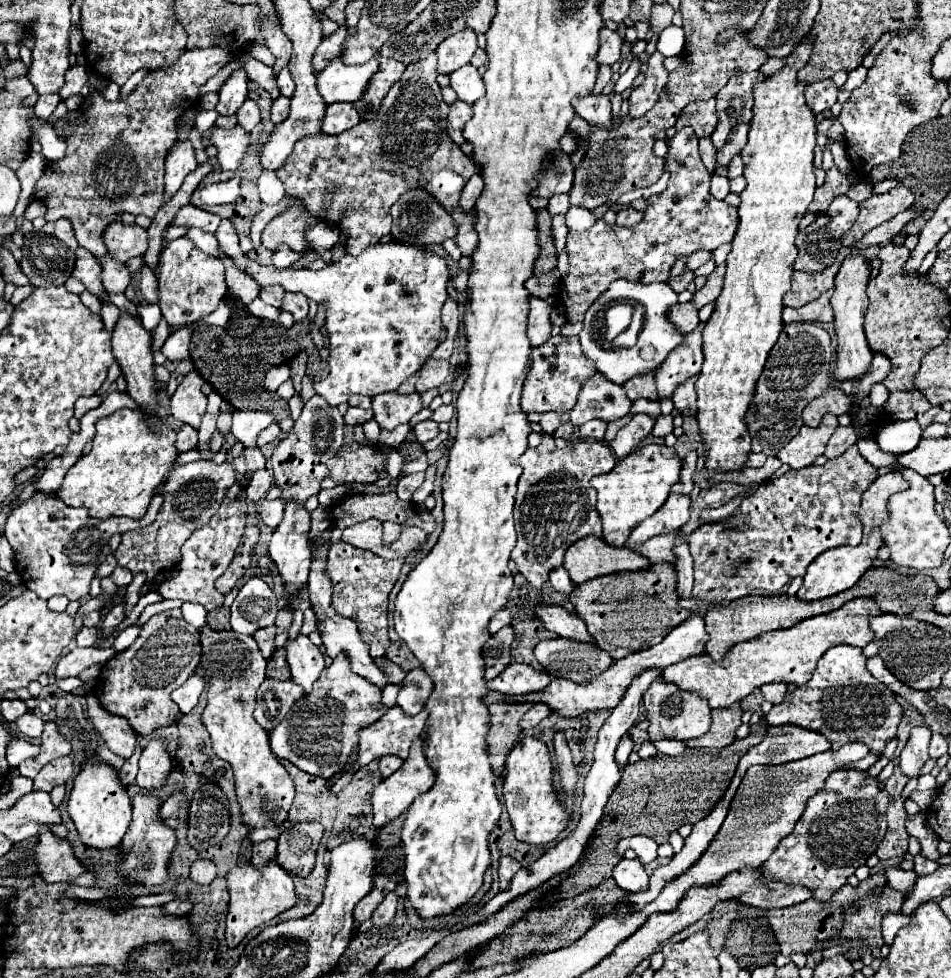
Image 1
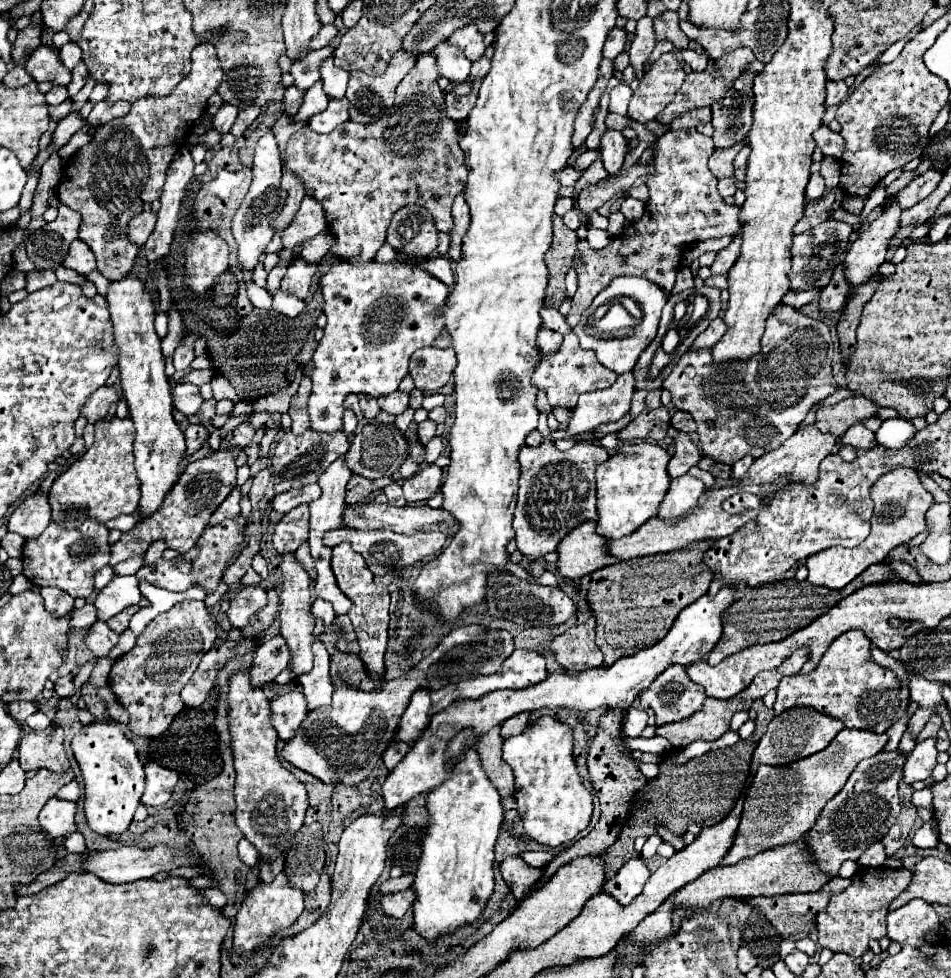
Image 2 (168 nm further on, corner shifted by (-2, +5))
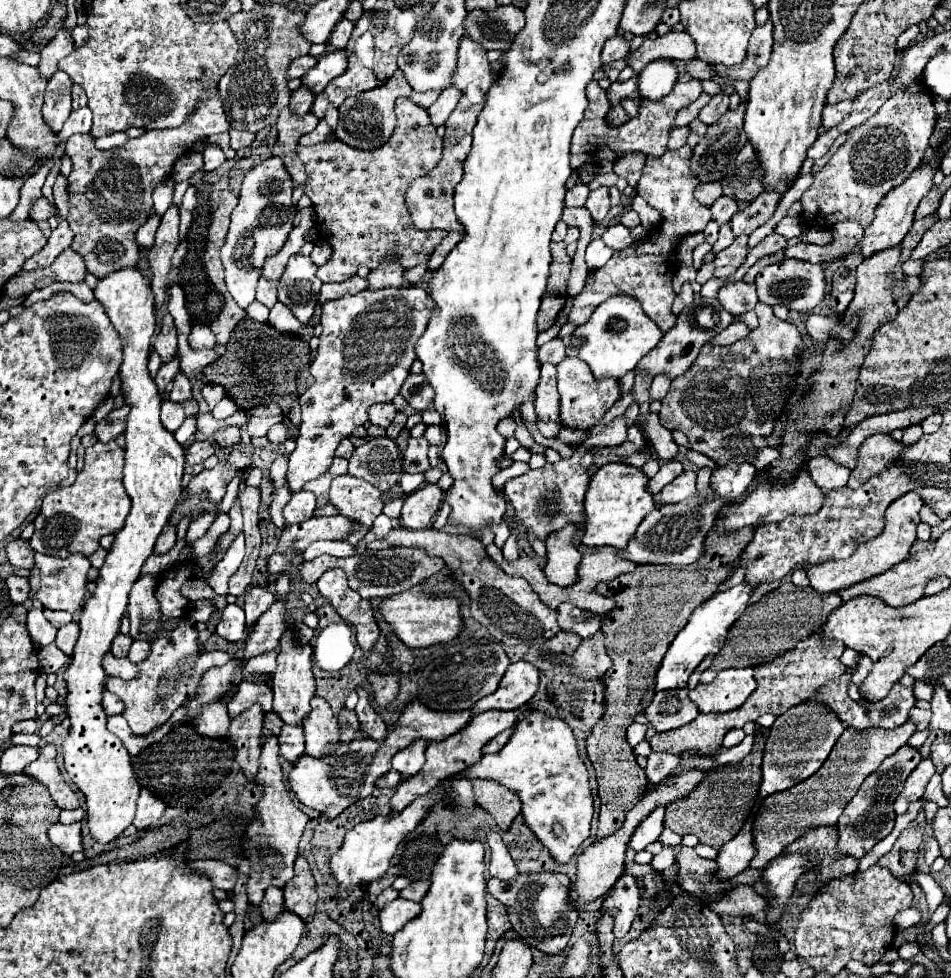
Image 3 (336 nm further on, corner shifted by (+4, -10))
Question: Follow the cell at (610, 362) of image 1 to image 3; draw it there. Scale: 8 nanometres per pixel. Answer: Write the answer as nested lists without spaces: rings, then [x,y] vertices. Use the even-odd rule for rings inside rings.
[[[613,295],[593,311],[593,315],[587,323],[579,325],[573,331],[573,335],[565,337],[563,341],[567,347],[567,355],[583,359],[591,367],[597,381],[603,381],[603,379],[619,381],[623,375],[633,371],[633,367],[637,365],[637,359],[641,359],[641,355],[649,353],[657,345],[661,335],[663,333],[657,327],[657,323],[653,323],[645,315],[641,303],[635,297]],[[613,321],[617,321],[617,323],[613,323]],[[573,337],[583,339],[583,345],[573,347],[571,345]]]

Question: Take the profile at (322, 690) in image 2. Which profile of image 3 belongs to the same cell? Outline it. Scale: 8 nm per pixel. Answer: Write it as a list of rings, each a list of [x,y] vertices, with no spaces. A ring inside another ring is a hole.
[[[315,695],[311,701],[311,713],[303,719],[303,735],[307,743],[307,753],[313,757],[321,757],[331,749],[327,743],[339,741],[339,729],[335,723],[335,715],[331,705],[321,697]]]

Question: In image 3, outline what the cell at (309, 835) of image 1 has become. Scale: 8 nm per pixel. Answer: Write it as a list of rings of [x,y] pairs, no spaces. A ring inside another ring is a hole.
[[[299,855],[295,861],[295,877],[283,887],[283,897],[285,909],[297,913],[303,921],[313,919],[317,903],[317,883],[303,855]]]

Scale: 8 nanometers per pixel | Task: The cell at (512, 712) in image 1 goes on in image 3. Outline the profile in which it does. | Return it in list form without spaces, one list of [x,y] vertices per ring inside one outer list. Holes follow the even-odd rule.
[[[471,779],[475,789],[475,801],[479,807],[489,811],[497,825],[505,831],[509,829],[511,821],[519,815],[521,803],[513,791],[503,787],[501,783],[495,783],[491,779]]]

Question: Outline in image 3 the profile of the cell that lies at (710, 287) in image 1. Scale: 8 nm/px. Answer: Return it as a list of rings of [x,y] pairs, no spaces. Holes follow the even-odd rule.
[[[739,235],[735,237],[733,245],[715,255],[713,277],[729,279],[737,271],[737,267],[745,261],[745,257],[747,257],[747,235]]]

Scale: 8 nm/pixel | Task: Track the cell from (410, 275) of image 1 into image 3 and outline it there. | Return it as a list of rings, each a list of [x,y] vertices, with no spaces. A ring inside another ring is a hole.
[[[415,285],[379,291],[365,289],[357,295],[325,301],[321,307],[323,333],[317,355],[311,361],[315,381],[301,395],[301,431],[297,447],[289,457],[287,481],[293,493],[329,469],[339,441],[367,421],[371,405],[393,401],[417,359],[415,345],[435,311],[431,295]]]

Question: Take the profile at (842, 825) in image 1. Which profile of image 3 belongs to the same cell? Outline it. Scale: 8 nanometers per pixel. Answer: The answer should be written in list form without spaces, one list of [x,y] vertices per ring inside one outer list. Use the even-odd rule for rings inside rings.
[[[909,745],[901,747],[897,753],[887,757],[877,771],[873,771],[859,787],[857,795],[847,803],[843,815],[839,817],[837,831],[839,831],[839,843],[837,849],[843,855],[851,855],[855,859],[861,859],[867,851],[873,849],[875,843],[885,839],[895,825],[895,811],[893,811],[893,801],[901,793],[901,787],[909,773],[917,767],[921,761],[921,755],[917,749],[911,749]]]

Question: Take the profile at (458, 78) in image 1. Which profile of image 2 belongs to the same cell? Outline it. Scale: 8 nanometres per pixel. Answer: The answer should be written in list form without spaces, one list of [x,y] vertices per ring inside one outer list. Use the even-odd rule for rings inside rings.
[[[443,40],[431,50],[431,54],[437,60],[439,74],[445,76],[447,80],[451,80],[451,82],[465,82],[469,78],[471,62],[463,56],[463,50],[455,48],[455,46],[447,44],[447,40]]]

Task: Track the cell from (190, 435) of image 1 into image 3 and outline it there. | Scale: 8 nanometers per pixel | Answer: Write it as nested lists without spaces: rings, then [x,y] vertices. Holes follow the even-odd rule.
[[[195,441],[187,451],[185,451],[185,463],[191,465],[201,465],[207,457],[215,453],[213,445],[209,441]]]

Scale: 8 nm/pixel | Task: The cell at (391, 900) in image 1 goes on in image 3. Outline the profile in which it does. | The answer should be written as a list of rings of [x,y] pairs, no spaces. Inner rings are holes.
[[[395,899],[389,905],[385,905],[379,913],[381,919],[381,929],[387,935],[395,935],[409,919],[417,917],[421,911],[421,905],[415,901],[405,901],[405,899]]]

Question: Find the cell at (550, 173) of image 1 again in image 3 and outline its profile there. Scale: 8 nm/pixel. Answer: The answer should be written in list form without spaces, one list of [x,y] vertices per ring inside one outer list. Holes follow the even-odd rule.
[[[577,183],[571,189],[567,189],[565,199],[563,199],[563,205],[565,207],[583,207],[585,201],[587,201],[587,195],[589,195],[589,185]]]

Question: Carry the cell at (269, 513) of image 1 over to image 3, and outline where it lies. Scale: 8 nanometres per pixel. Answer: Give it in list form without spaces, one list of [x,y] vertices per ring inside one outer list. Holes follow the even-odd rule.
[[[309,491],[293,493],[291,501],[283,509],[285,525],[303,523],[303,521],[313,517],[313,511],[315,511],[315,495],[313,493],[309,493]]]

